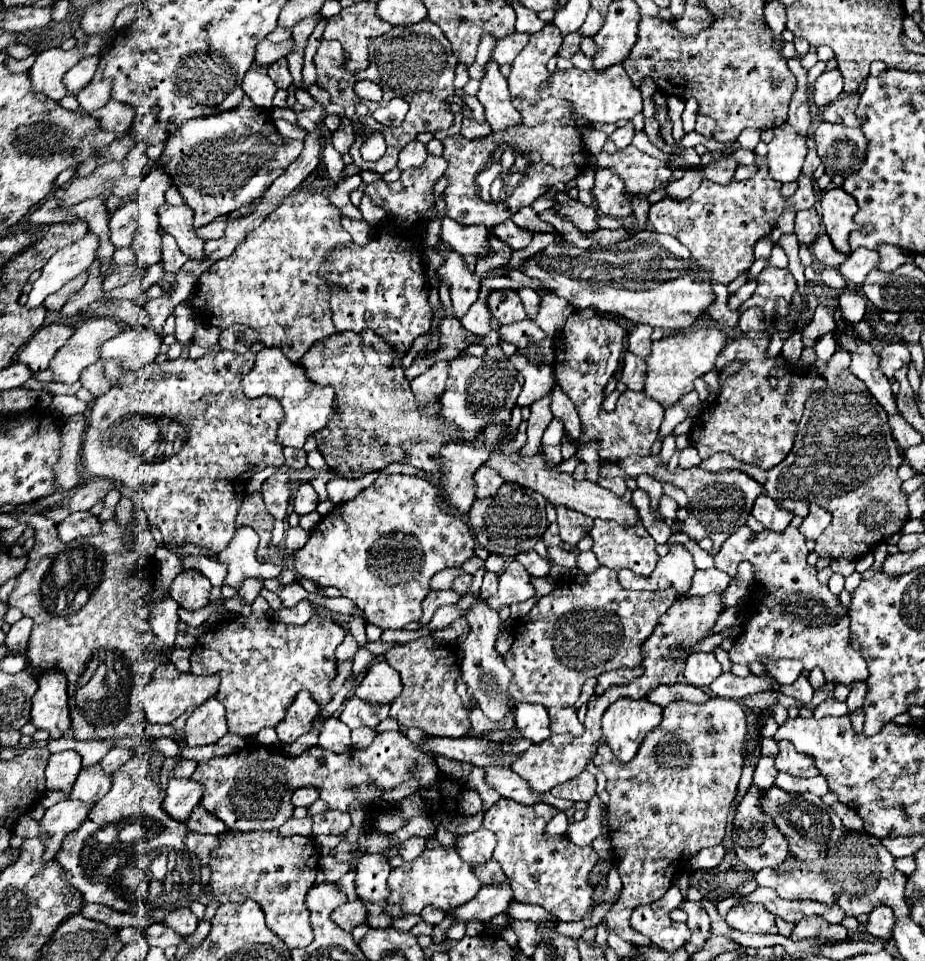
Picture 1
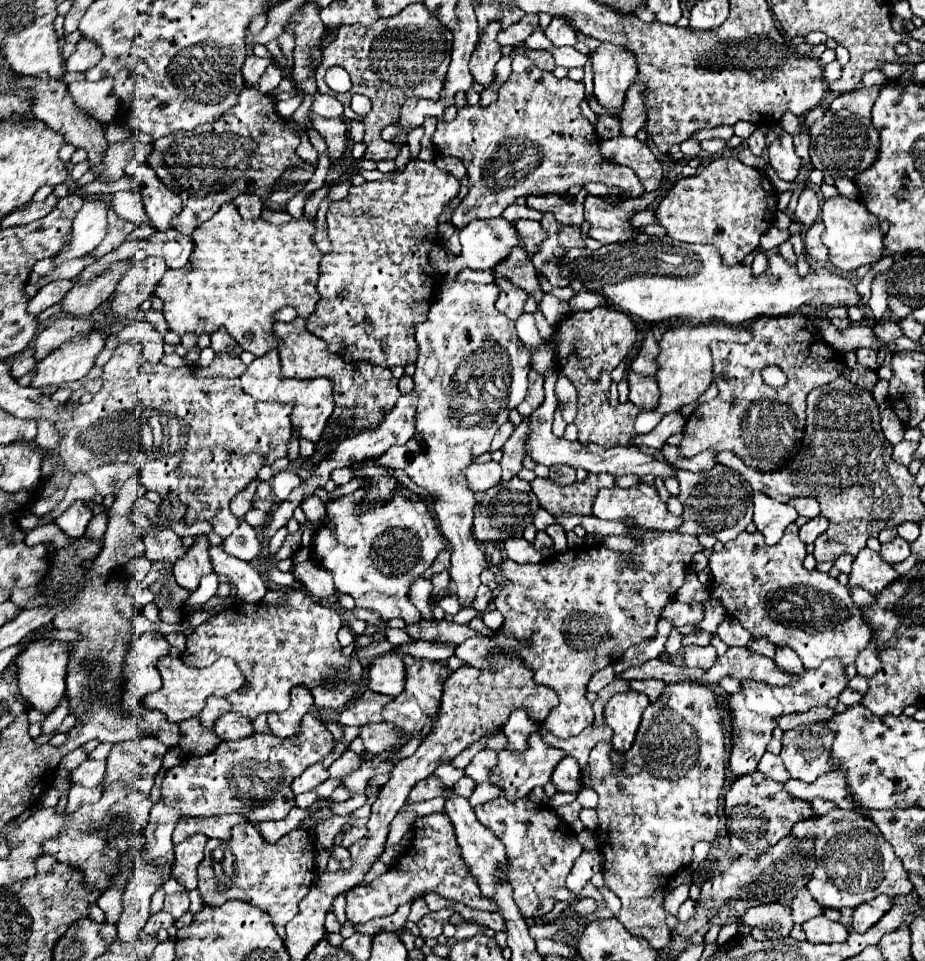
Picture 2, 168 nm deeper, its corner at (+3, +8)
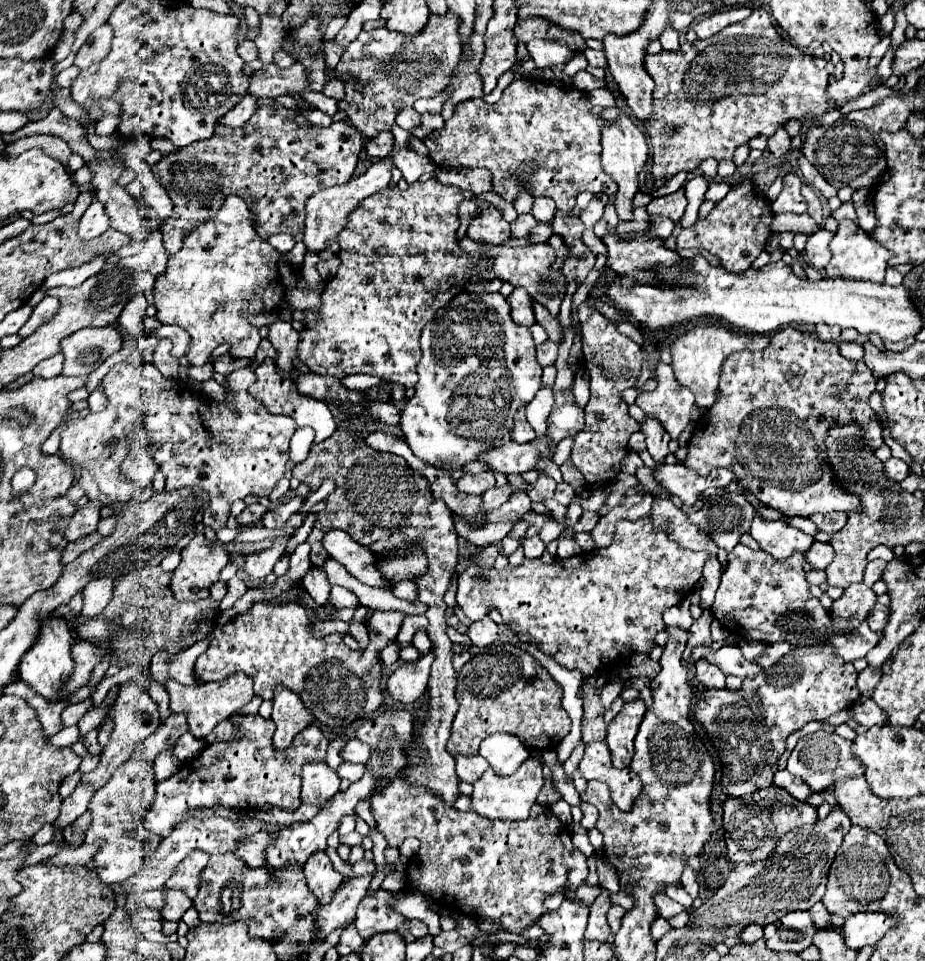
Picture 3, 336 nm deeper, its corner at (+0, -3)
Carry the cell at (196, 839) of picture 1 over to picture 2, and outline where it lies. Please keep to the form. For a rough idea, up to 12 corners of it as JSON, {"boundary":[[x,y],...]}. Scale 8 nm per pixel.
{"boundary":[[205,834],[175,846],[173,876],[187,890],[197,888]]}

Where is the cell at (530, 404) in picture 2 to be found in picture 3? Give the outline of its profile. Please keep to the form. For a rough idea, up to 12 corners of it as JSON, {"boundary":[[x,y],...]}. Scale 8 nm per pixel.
{"boundary":[[524,407],[514,415],[510,439],[516,443],[534,441],[536,433],[528,425]]}

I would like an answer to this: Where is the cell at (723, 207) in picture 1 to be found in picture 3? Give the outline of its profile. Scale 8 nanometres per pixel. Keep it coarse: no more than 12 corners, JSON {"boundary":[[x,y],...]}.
{"boundary":[[750,181],[706,219],[682,229],[680,249],[702,247],[744,273],[772,235]]}

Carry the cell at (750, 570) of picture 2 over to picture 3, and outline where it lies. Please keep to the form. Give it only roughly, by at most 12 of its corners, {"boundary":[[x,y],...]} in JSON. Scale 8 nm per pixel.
{"boundary":[[736,545],[712,615],[746,641],[814,647],[846,663],[882,633],[828,633],[802,553]]}

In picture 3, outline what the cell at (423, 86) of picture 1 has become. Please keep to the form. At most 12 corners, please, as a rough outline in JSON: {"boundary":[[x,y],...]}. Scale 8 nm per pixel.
{"boundary":[[454,13],[418,35],[362,31],[336,73],[340,109],[368,139],[436,97],[460,61]]}

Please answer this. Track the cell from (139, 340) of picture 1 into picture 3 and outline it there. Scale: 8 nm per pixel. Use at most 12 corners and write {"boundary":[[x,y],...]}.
{"boundary":[[160,339],[154,367],[166,379],[178,377],[178,359],[170,355],[172,341]]}

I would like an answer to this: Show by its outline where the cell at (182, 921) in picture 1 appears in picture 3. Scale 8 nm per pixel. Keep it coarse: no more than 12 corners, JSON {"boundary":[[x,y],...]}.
{"boundary":[[166,889],[162,917],[180,921],[192,901],[174,889]]}

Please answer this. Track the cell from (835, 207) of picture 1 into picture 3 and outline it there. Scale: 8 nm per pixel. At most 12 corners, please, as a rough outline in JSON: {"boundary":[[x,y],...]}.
{"boundary":[[844,219],[824,267],[830,279],[882,283],[890,253]]}

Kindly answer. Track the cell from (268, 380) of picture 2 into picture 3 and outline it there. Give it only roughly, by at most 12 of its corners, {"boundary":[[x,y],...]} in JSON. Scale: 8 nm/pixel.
{"boundary":[[274,359],[250,385],[270,413],[312,427],[318,443],[336,431],[330,407],[298,393]]}

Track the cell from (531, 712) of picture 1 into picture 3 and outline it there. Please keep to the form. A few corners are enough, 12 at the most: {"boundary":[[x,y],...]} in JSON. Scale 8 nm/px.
{"boundary":[[496,733],[478,753],[498,775],[512,775],[530,751],[518,737]]}

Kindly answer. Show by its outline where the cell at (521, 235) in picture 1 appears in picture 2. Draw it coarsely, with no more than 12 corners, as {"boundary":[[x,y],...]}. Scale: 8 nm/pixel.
{"boundary":[[513,222],[523,250],[531,256],[547,238],[539,222]]}

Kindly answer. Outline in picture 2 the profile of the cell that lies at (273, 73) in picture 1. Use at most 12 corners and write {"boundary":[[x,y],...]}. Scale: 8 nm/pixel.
{"boundary":[[269,64],[257,84],[261,94],[279,86],[281,68]]}

